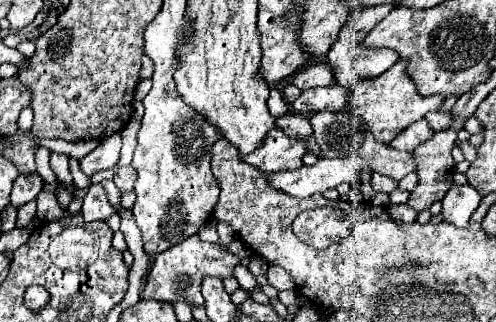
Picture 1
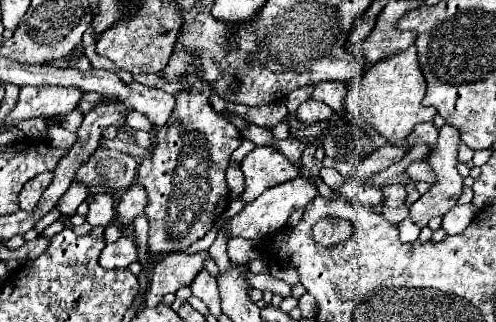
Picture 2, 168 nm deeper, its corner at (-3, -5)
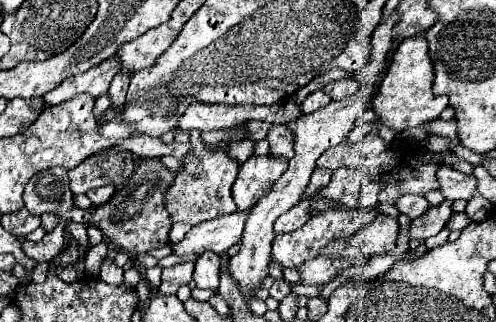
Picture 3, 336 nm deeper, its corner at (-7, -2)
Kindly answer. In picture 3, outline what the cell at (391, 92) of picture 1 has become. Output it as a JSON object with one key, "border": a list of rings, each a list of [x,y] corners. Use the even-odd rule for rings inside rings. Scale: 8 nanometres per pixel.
{"border":[[[416,34],[412,38],[402,40],[370,102],[378,120],[394,132],[402,132],[422,122],[436,120],[440,112],[448,106],[448,98],[432,94],[432,80],[434,80],[434,68],[428,58],[428,44],[424,34]]]}

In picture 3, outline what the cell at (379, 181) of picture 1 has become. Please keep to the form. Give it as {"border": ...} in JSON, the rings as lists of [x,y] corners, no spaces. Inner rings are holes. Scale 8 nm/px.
{"border":[[[404,194],[396,200],[396,208],[410,218],[416,218],[416,216],[424,214],[428,210],[428,206],[430,204],[426,202],[424,196],[414,196],[414,194]]]}

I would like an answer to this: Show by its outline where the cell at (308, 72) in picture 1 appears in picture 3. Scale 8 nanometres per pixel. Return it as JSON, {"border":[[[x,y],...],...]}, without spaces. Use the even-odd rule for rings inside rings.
{"border":[[[342,78],[334,84],[328,84],[322,88],[332,100],[342,100],[346,96],[354,96],[358,92],[358,82],[354,78]]]}

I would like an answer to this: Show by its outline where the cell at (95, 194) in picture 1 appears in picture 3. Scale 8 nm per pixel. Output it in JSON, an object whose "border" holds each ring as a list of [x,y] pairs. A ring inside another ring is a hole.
{"border":[[[102,186],[102,188],[96,188],[96,190],[88,190],[88,198],[92,200],[94,206],[104,206],[114,194],[114,186]]]}

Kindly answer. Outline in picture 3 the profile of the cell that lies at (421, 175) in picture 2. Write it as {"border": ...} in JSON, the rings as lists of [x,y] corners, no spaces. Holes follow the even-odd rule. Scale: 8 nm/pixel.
{"border":[[[440,166],[436,172],[436,178],[440,182],[440,192],[444,194],[444,198],[450,198],[450,200],[468,200],[476,190],[474,176],[462,174],[448,166]]]}

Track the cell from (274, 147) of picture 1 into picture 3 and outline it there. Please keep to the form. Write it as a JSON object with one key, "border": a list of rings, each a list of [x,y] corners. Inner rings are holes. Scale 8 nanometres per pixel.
{"border":[[[250,156],[238,170],[232,196],[238,210],[252,208],[260,196],[268,194],[274,182],[288,170],[288,158],[282,156]]]}

